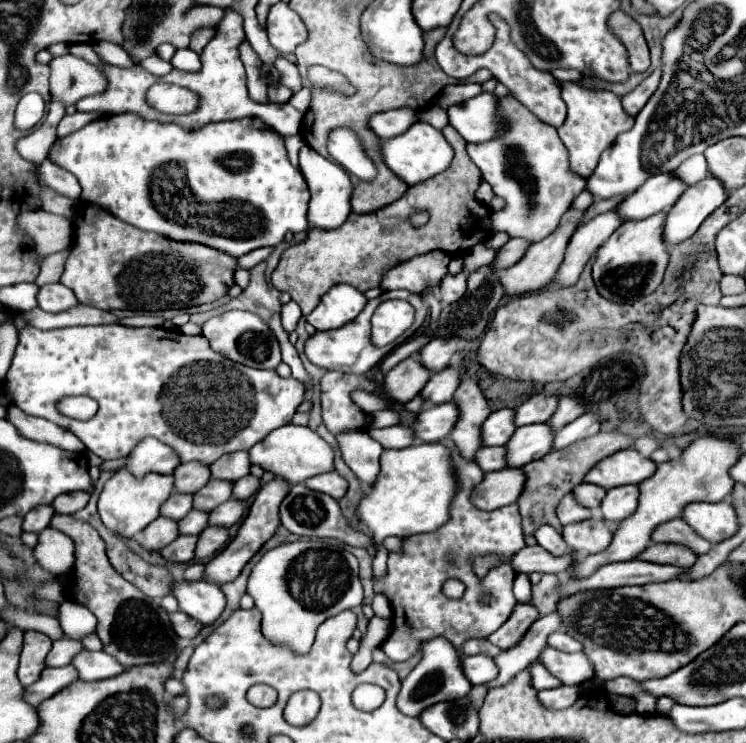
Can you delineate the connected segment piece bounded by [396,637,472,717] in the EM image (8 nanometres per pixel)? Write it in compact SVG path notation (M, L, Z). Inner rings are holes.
M434 637L434 639L430 639L422 645L420 663L402 681L402 689L400 689L396 707L400 709L400 713L404 713L408 717L420 717L420 713L426 707L430 707L434 703L440 703L440 701L460 699L464 695L468 695L470 689L472 689L472 685L462 673L460 657L456 655L456 649L452 645L448 645L448 641L444 637Z

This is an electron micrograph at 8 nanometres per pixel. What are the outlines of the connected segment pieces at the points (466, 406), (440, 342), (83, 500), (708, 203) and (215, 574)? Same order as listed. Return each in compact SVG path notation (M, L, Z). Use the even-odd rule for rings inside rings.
M464 377L462 385L458 387L454 401L460 407L460 419L450 433L450 439L456 443L460 455L466 461L474 461L476 449L482 449L482 423L488 419L492 409L488 407L482 391L474 381Z
M436 337L420 351L420 361L430 371L446 369L458 349L460 349L458 337Z
M76 491L76 493L64 493L64 495L56 497L56 501L52 501L52 507L56 509L56 513L72 515L72 513L80 511L82 507L86 507L88 499L90 499L90 493L84 493L84 491Z
M706 177L690 185L676 205L668 211L664 239L668 245L676 245L696 233L700 223L728 199L728 191L716 177Z
M274 477L270 483L262 485L262 489L256 493L256 499L242 523L242 527L238 529L236 537L230 541L230 545L220 551L208 565L206 565L206 579L208 581L214 581L214 583L226 583L226 581L234 581L240 571L244 569L244 565L260 551L260 547L276 533L278 525L280 525L280 517L278 517L278 507L280 507L280 501L288 495L288 489L290 489L290 483L282 477Z

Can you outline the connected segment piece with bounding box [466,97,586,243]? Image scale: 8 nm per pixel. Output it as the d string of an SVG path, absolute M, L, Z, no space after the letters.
M500 97L500 113L510 119L510 129L492 141L468 143L466 151L482 171L482 179L492 185L494 195L506 201L506 207L502 211L492 213L492 231L504 231L510 237L524 237L530 243L536 243L554 233L554 229L560 223L560 217L570 209L572 201L584 191L586 179L576 177L576 173L568 169L568 151L554 127L542 123L514 97Z

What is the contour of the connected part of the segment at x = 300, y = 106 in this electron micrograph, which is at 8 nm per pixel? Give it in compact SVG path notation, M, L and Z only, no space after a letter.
M304 87L304 91L296 93L296 97L292 97L290 103L292 103L298 111L304 113L304 111L310 109L310 99L312 99L312 91L310 91L310 87Z

